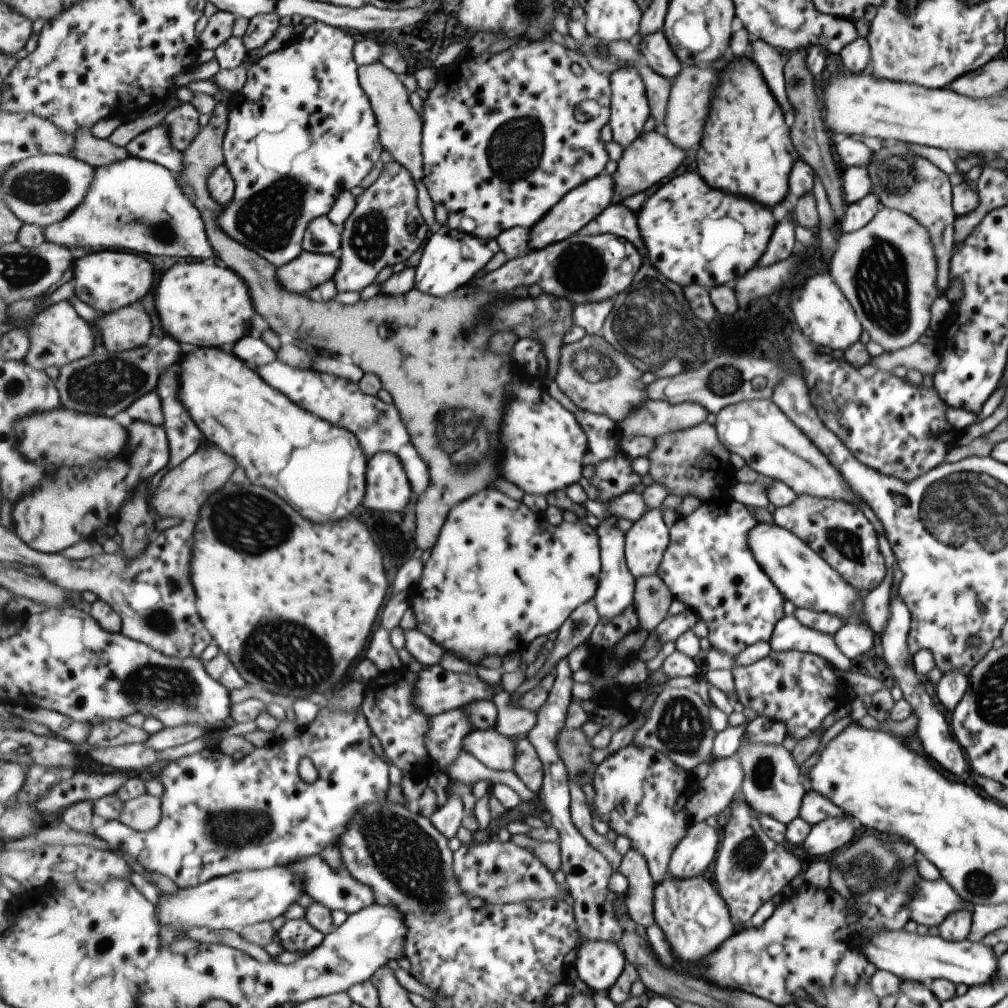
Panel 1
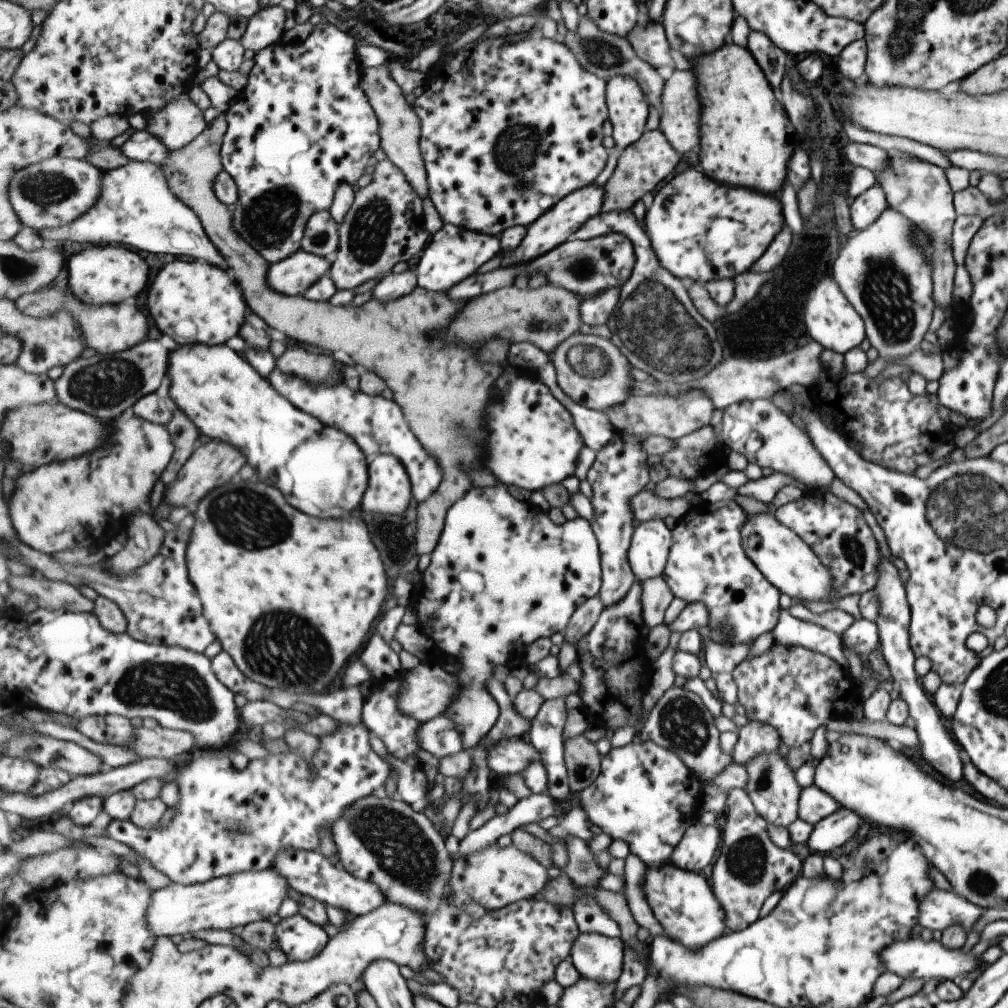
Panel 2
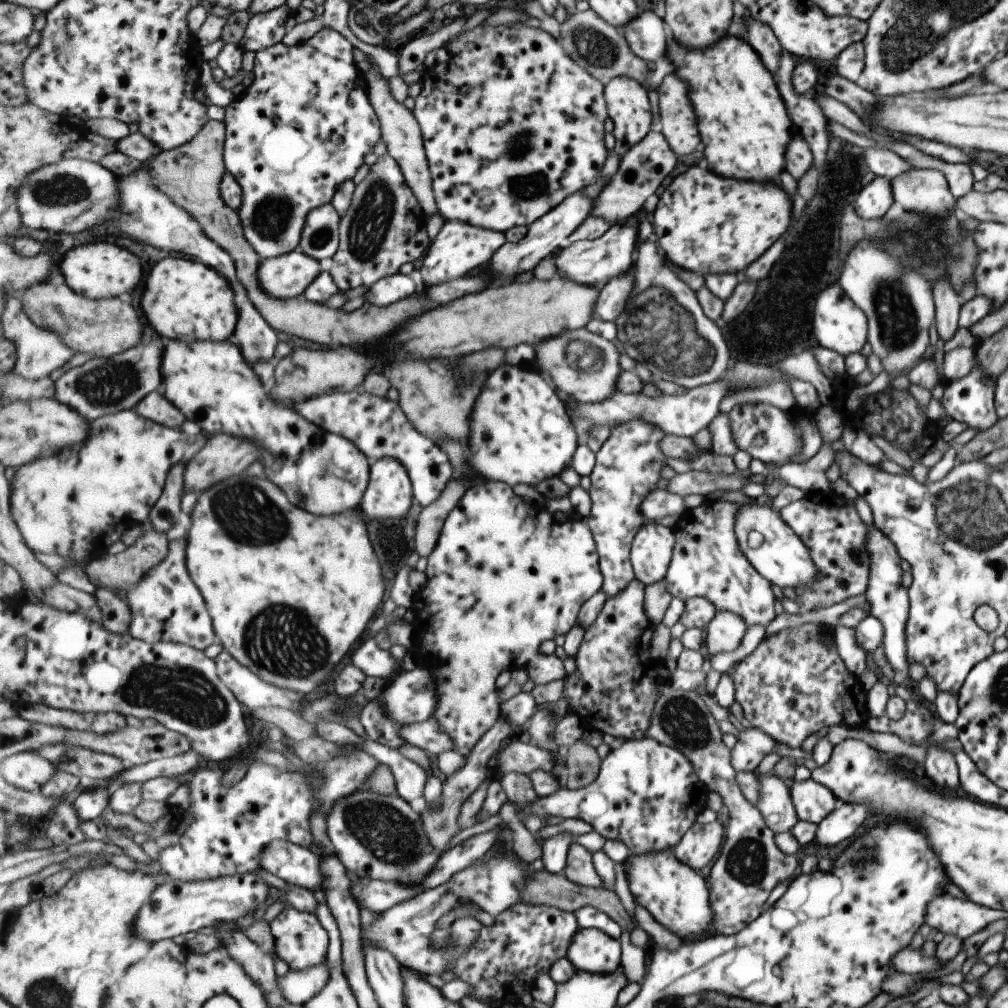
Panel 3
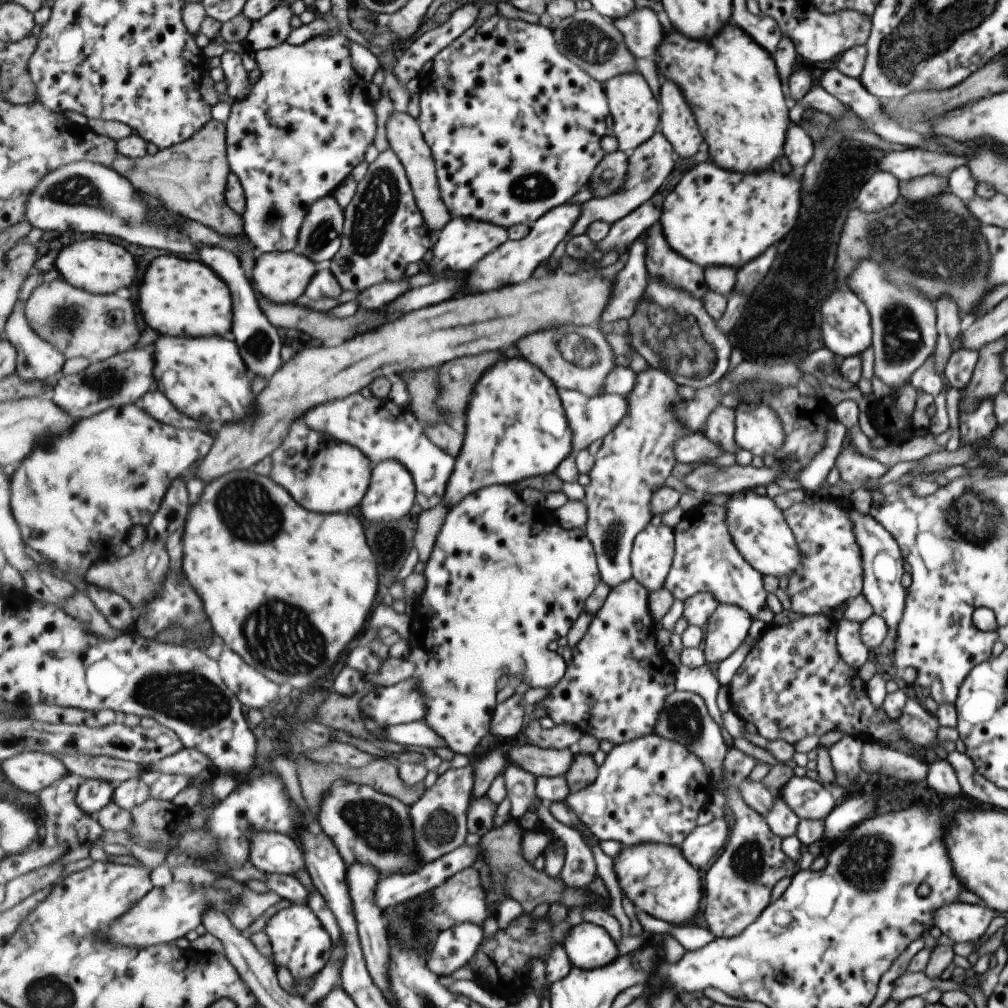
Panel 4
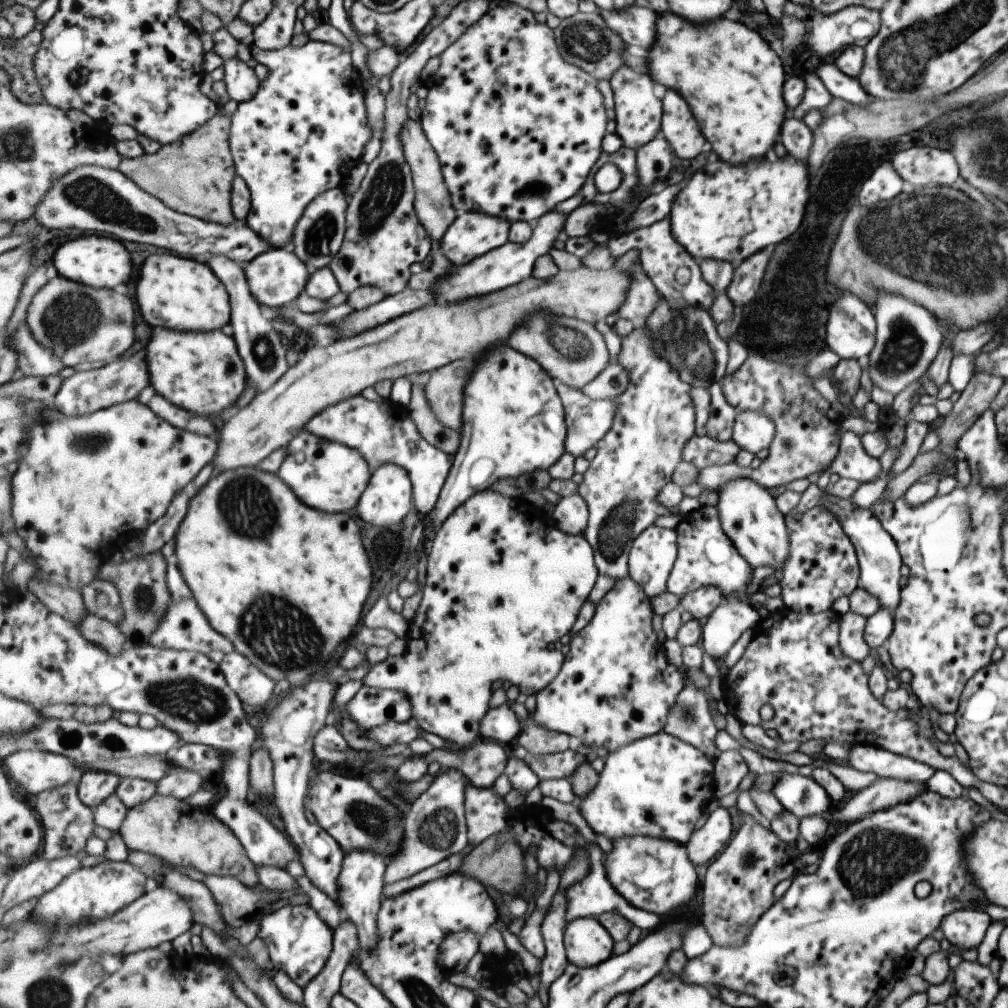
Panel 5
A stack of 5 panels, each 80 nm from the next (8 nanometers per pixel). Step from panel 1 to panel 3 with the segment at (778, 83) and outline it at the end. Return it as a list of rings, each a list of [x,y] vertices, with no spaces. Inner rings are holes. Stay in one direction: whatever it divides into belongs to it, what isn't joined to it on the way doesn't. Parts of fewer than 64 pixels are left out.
[[[748,18],[747,21],[747,32],[749,32],[749,42],[751,42],[751,48],[759,54],[761,62],[767,66],[767,70],[773,74],[773,80],[777,82],[775,78],[775,68],[777,68],[777,62],[779,62],[779,56],[781,56],[781,48],[779,42],[771,28],[759,20],[751,20]]]

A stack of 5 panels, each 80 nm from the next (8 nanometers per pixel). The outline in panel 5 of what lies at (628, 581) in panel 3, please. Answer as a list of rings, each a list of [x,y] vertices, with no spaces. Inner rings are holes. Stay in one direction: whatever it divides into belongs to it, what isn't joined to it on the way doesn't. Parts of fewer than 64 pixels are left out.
[[[637,323],[632,334],[622,340],[622,349],[618,354],[618,363],[629,372],[631,384],[629,384],[629,388],[625,390],[624,394],[613,399],[619,412],[617,412],[615,422],[613,422],[613,426],[611,430],[609,430],[607,436],[596,445],[598,451],[597,456],[590,462],[590,467],[584,473],[584,479],[579,485],[579,493],[585,498],[588,504],[590,520],[584,536],[587,538],[587,541],[594,546],[595,563],[598,565],[599,573],[603,574],[603,576],[611,576],[611,578],[615,578],[615,580],[623,580],[630,577],[630,556],[635,540],[638,540],[638,537],[642,535],[647,528],[653,526],[653,524],[657,522],[657,518],[661,518],[663,514],[669,514],[671,512],[671,510],[667,509],[663,504],[659,504],[659,492],[662,492],[663,488],[667,487],[667,484],[673,482],[674,473],[677,471],[679,464],[682,464],[683,461],[683,450],[685,450],[687,442],[696,435],[695,404],[693,404],[693,398],[691,398],[691,390],[693,390],[694,387],[691,386],[691,384],[687,384],[685,380],[682,380],[682,376],[678,370],[673,368],[665,358],[661,358],[661,354],[655,350],[655,338],[653,338],[649,326],[642,326],[641,323]]]

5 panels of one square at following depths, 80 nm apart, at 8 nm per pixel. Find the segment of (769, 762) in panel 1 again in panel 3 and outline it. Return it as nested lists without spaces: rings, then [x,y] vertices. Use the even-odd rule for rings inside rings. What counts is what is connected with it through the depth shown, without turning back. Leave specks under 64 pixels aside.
[[[773,770],[755,778],[759,782],[759,792],[753,796],[757,812],[775,833],[791,830],[791,826],[798,822],[791,803],[791,782],[777,778]]]

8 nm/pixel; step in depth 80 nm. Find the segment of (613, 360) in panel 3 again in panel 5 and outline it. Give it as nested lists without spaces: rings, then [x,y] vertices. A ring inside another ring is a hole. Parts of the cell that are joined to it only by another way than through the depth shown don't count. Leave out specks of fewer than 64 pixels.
[[[541,312],[531,316],[518,330],[515,336],[511,336],[509,344],[515,350],[521,350],[524,356],[537,360],[557,383],[583,391],[587,384],[591,384],[603,370],[609,368],[609,350],[605,338],[594,324],[583,320],[565,319],[564,316],[552,317]]]

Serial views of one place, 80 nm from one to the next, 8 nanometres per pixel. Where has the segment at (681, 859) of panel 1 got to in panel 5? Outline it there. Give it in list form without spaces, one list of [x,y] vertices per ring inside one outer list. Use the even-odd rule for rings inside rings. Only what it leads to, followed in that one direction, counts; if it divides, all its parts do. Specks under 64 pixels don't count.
[[[715,808],[708,816],[704,825],[695,830],[687,842],[687,852],[695,866],[707,864],[718,857],[726,849],[725,846],[733,839],[733,822],[727,808]]]

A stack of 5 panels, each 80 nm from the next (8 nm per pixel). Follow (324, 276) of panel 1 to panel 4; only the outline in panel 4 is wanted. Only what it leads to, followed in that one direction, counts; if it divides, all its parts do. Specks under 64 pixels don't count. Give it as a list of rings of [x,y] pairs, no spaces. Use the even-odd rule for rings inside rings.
[[[294,250],[258,255],[257,264],[251,274],[253,274],[253,284],[262,296],[277,304],[288,304],[304,299],[307,288],[310,287],[318,272],[317,266],[311,258]]]

